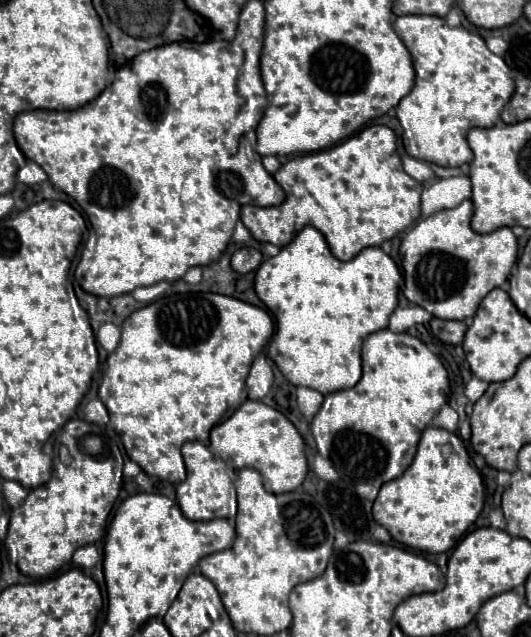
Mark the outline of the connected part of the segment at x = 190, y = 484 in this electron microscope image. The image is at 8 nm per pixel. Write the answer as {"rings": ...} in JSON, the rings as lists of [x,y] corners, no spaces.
{"rings":[[[189,441],[181,447],[186,479],[177,485],[177,503],[181,513],[191,521],[209,521],[209,519],[224,518],[231,525],[235,525],[238,510],[234,480],[236,471],[232,470],[223,459],[215,457],[203,443]]]}

